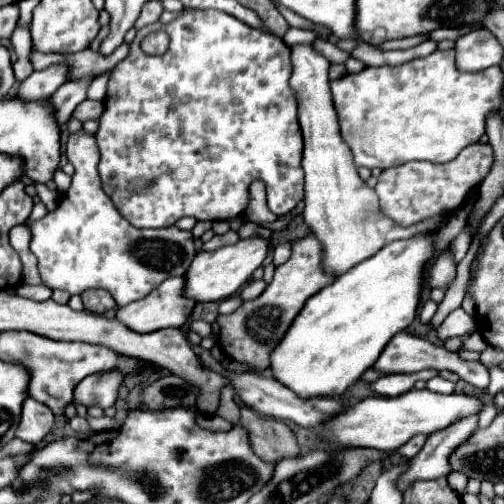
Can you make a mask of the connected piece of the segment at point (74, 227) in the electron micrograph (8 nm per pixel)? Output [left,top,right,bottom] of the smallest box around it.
[28,128,196,308]

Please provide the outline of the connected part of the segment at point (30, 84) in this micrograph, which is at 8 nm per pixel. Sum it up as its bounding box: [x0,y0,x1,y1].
[18,64,68,100]

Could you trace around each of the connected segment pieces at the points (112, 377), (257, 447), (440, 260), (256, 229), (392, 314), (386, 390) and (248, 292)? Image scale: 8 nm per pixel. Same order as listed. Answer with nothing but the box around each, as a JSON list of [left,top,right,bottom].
[[74,372,122,410],[240,408,298,462],[428,252,456,288],[238,222,270,240],[270,234,436,398],[370,370,438,396],[240,280,266,300]]

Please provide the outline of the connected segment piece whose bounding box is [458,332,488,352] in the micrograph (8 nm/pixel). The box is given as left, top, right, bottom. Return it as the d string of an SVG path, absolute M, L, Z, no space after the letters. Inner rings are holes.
M474 332L472 336L462 340L462 346L458 350L472 350L472 352L482 352L488 344L482 340L482 336L478 332Z

